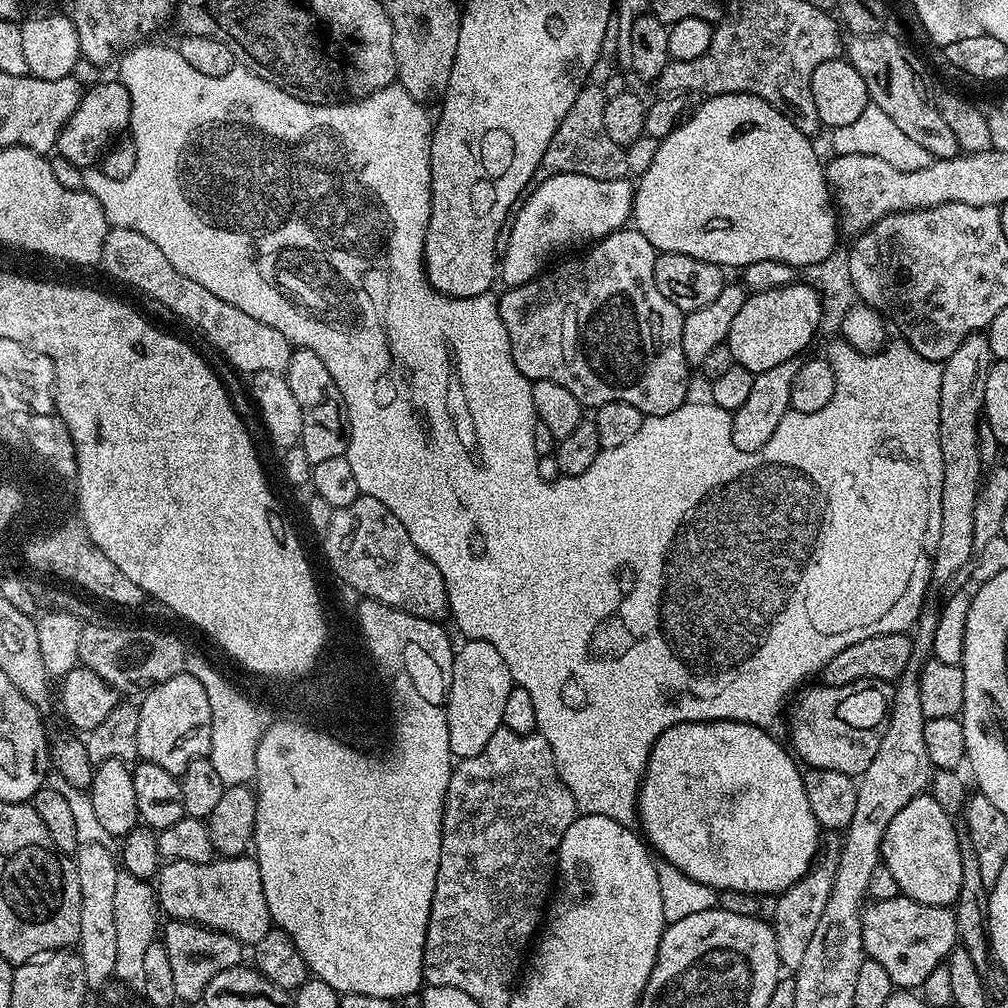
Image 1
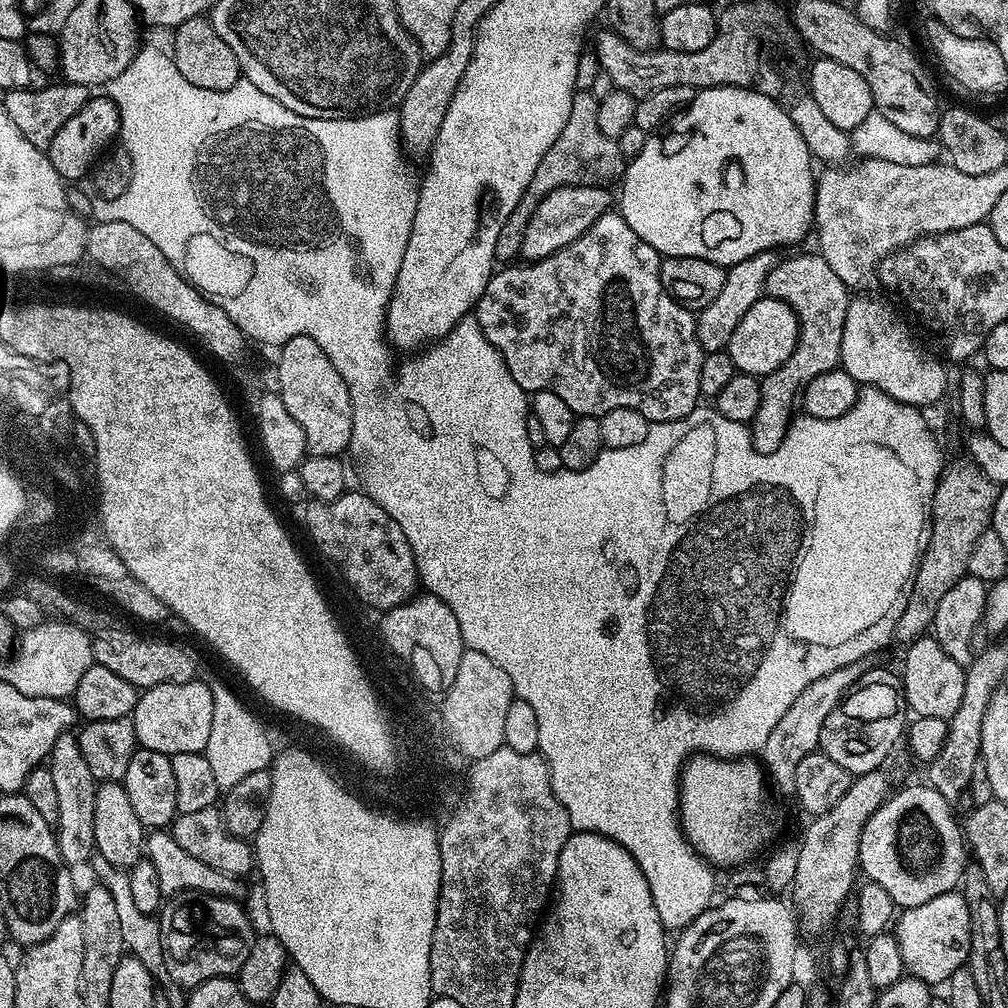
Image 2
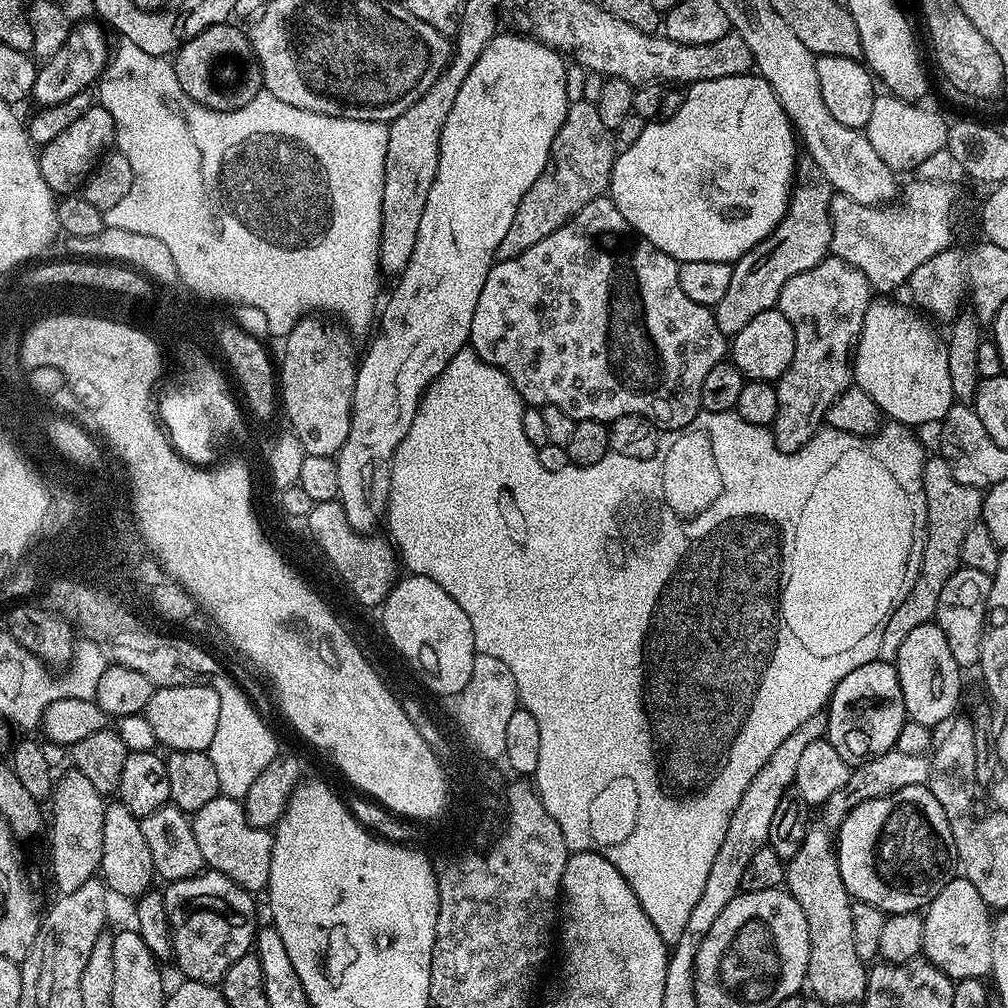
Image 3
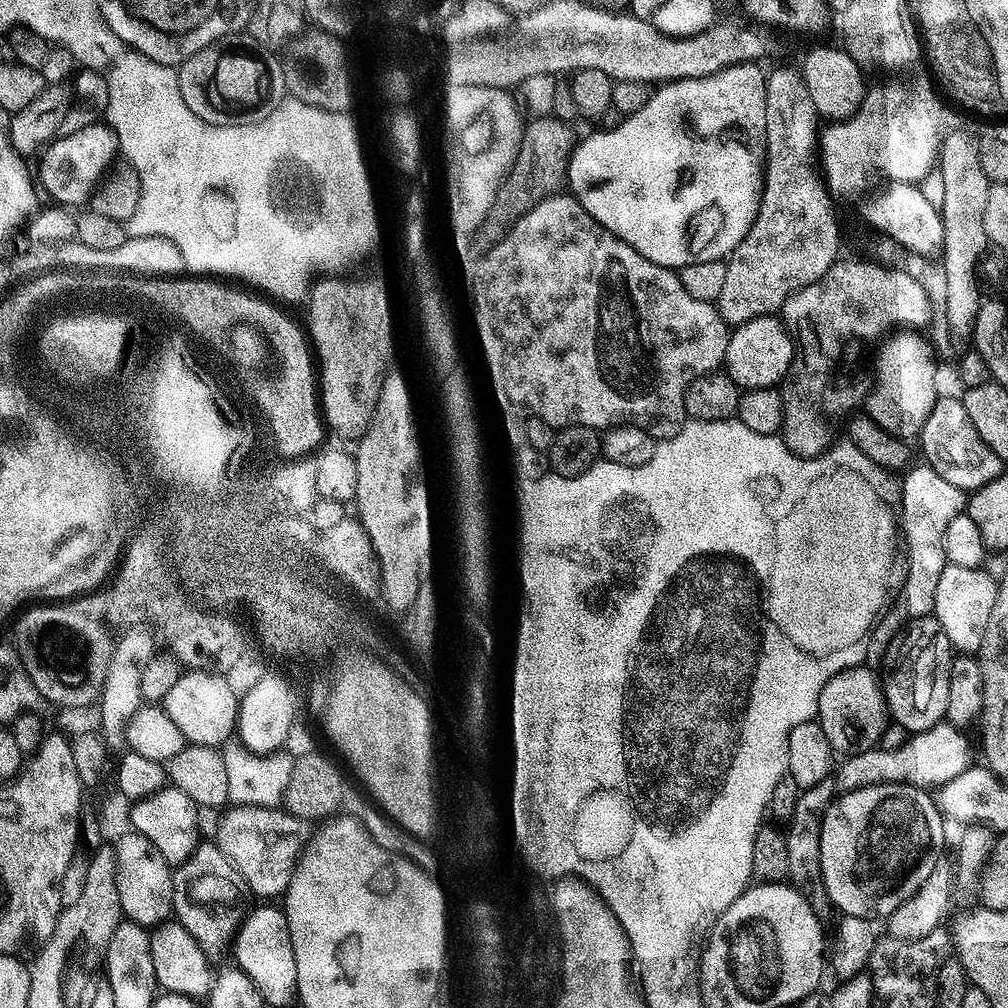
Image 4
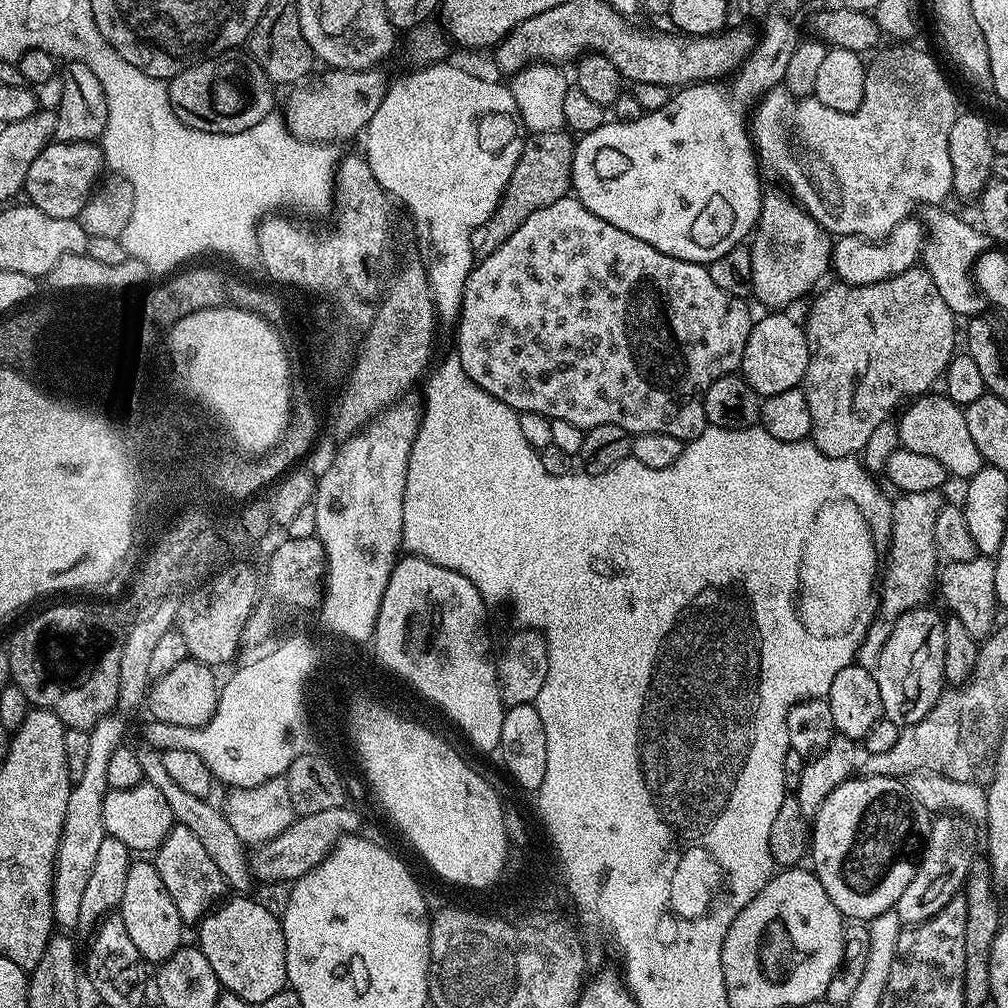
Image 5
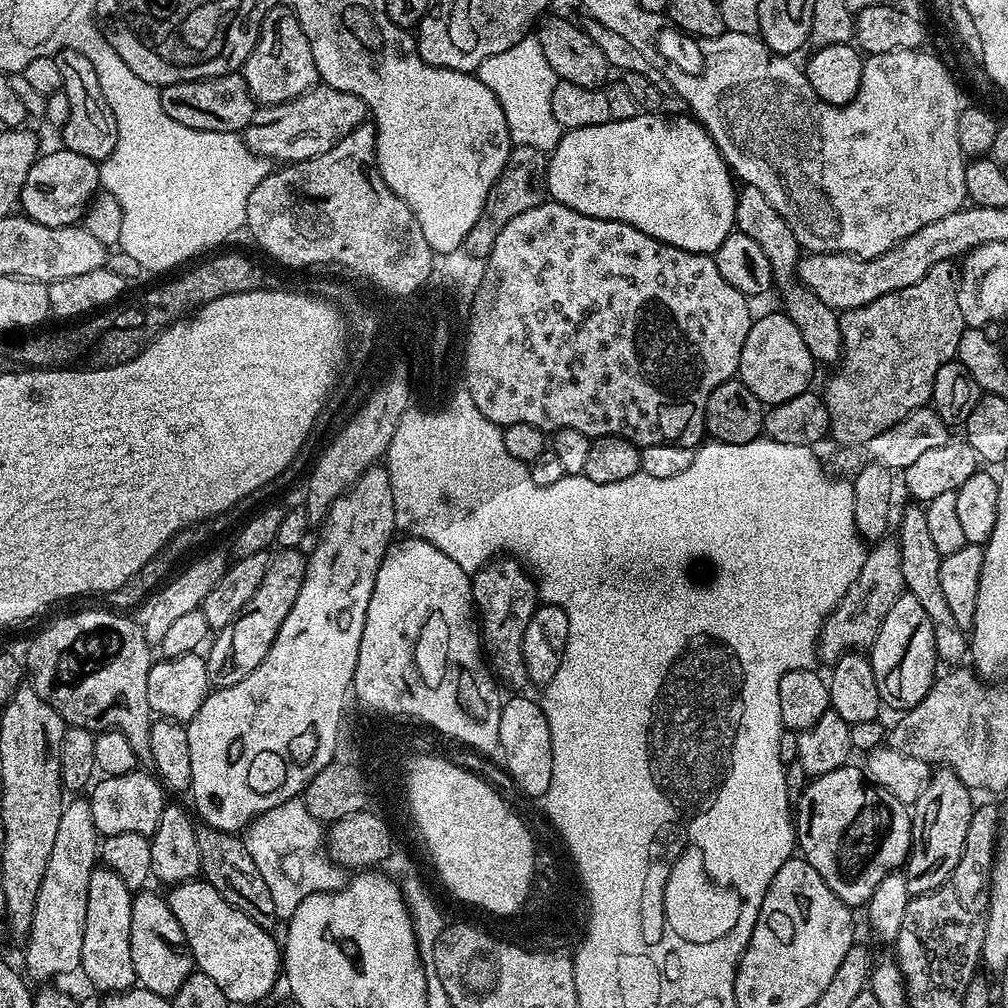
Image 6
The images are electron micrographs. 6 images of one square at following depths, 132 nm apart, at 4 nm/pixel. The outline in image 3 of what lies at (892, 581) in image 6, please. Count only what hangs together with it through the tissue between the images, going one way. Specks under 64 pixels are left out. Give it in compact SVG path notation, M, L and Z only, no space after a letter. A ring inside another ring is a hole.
M929 455L924 462L922 477L922 508L923 511L924 508L928 511L928 537L925 540L923 537L922 540L916 585L912 587L910 594L904 596L904 600L892 611L891 616L883 621L880 629L878 657L889 662L895 661L902 642L906 642L906 634L911 634L918 626L935 621L938 594L942 594L942 586L946 586L946 582L950 582L950 578L962 566L962 538L966 538L966 530L970 530L970 526L974 526L981 519L984 492L958 482L943 456Z

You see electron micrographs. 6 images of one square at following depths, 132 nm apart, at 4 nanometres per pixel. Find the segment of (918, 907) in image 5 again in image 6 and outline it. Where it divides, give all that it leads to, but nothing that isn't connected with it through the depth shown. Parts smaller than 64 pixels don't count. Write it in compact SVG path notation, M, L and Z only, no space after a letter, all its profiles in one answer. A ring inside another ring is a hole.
M943 766L933 771L928 785L916 799L911 809L912 846L906 861L906 886L909 897L933 892L958 866L964 853L966 832L970 830L970 818L974 811L973 793L954 774L952 768Z

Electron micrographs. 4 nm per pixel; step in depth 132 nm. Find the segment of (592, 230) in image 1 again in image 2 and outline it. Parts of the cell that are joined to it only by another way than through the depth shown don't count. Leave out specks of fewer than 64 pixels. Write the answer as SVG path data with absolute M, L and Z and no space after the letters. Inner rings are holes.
M579 184L565 188L558 187L550 194L546 194L546 198L542 198L538 210L534 210L534 214L526 226L520 256L528 262L541 260L562 250L567 244L575 242L583 232L590 230L590 226L594 226L594 222L599 216L603 216L613 207L614 196L613 193L611 196L608 191L609 189L604 186L591 188Z

